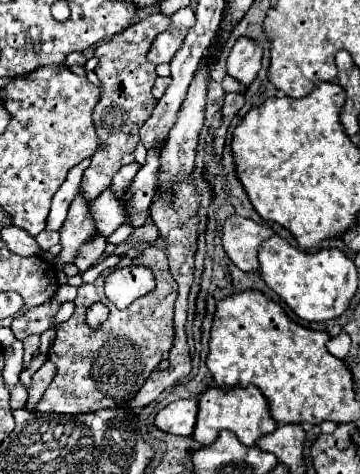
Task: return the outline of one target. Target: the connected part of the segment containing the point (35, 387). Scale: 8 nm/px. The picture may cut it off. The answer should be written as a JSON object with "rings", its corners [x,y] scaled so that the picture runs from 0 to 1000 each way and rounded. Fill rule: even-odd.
{"rings":[[[128,762],[94,791],[89,791],[89,812],[83,812],[83,838],[72,850],[78,867],[100,867],[106,842],[117,842],[122,825],[133,821],[133,812],[150,804],[150,770],[139,762]]]}

